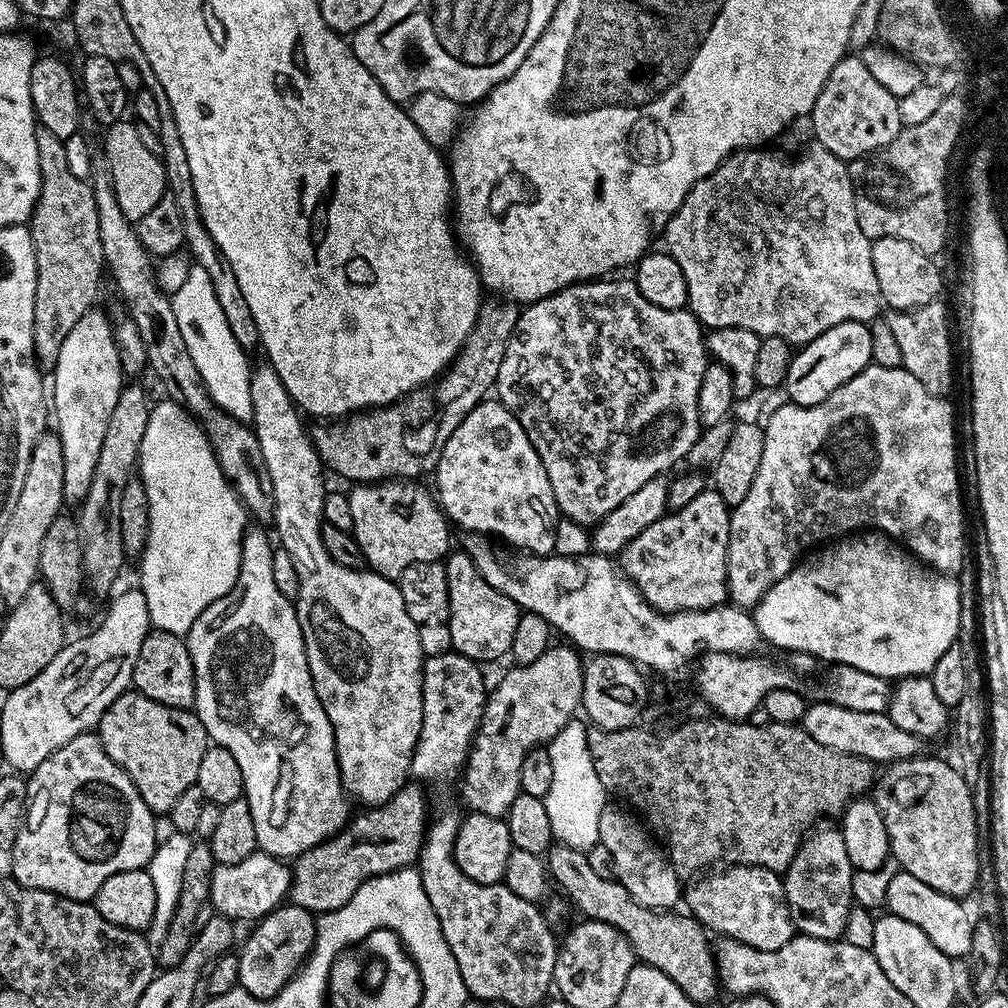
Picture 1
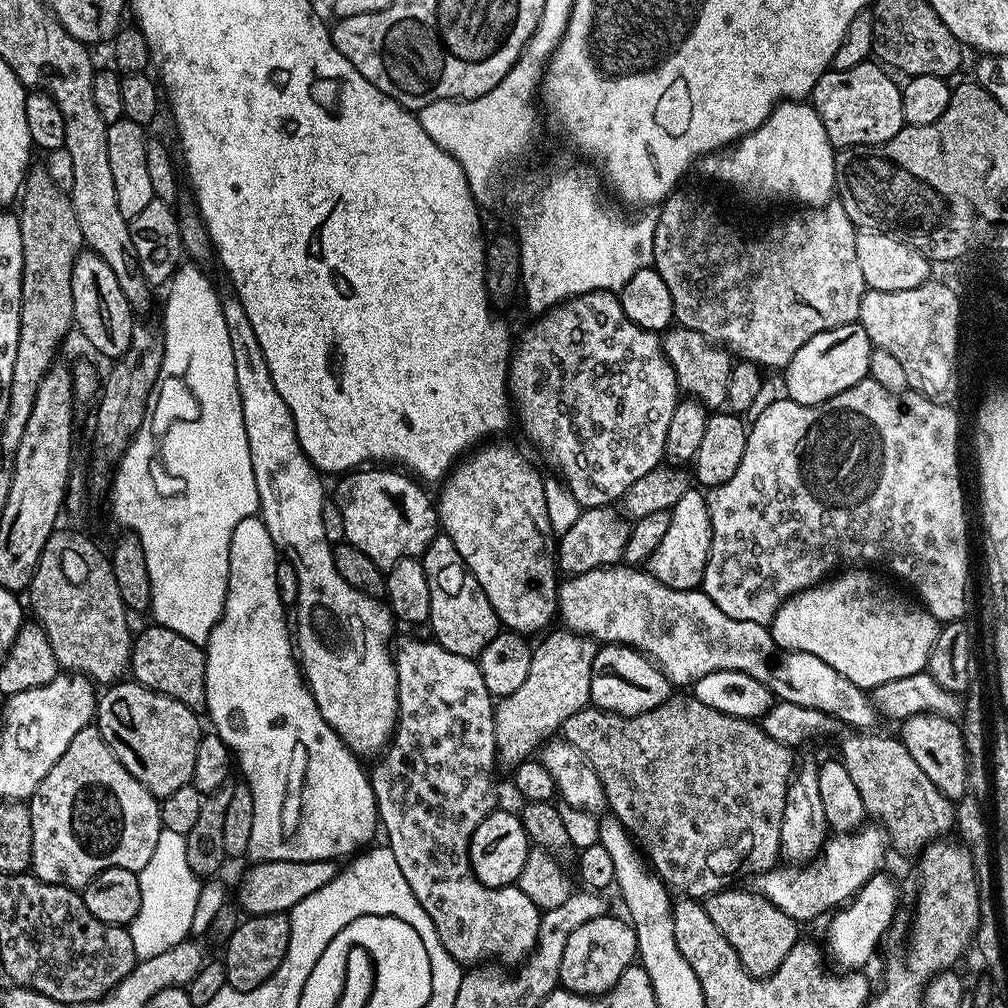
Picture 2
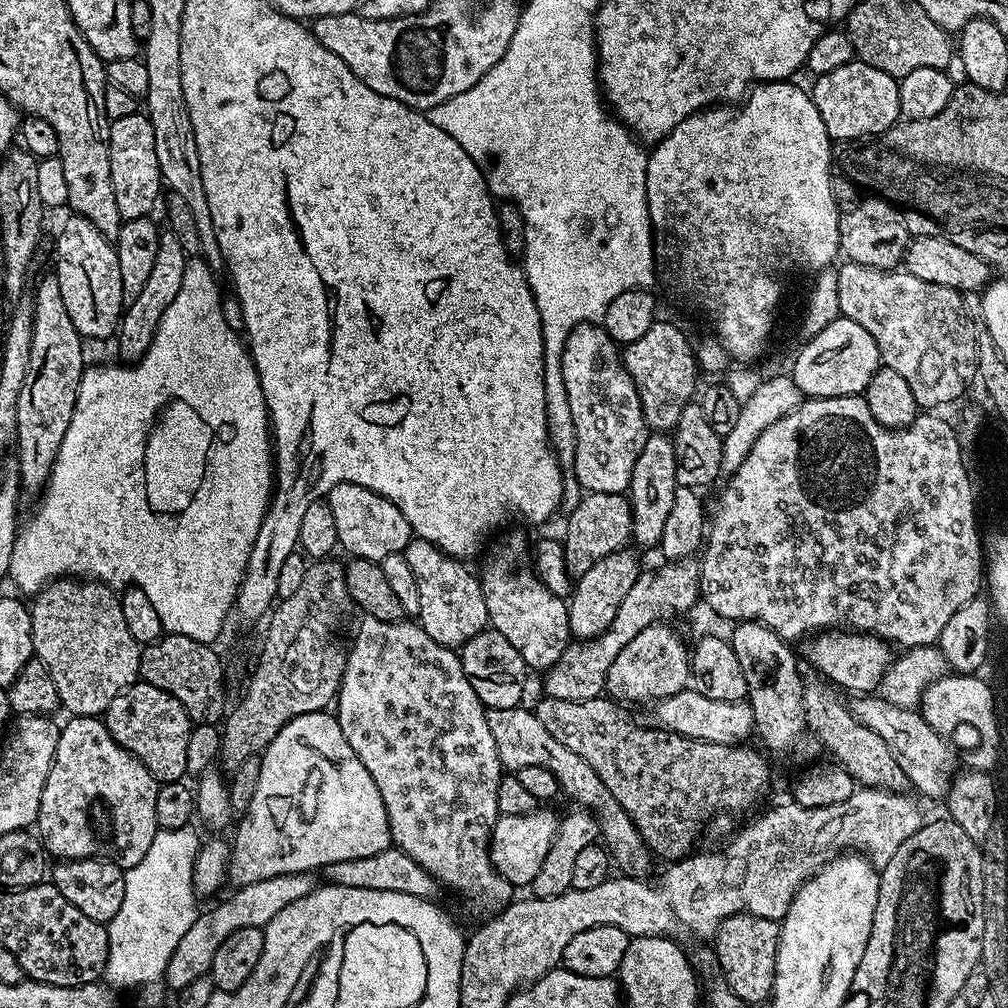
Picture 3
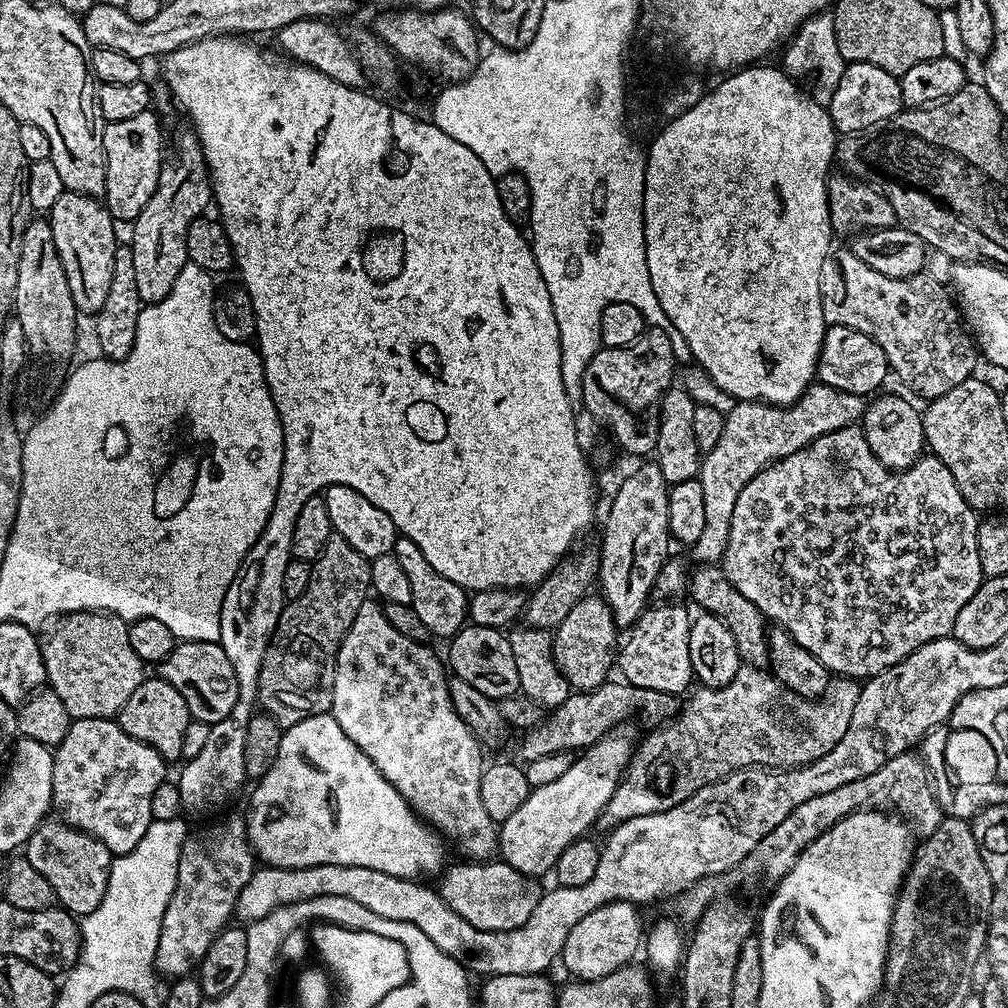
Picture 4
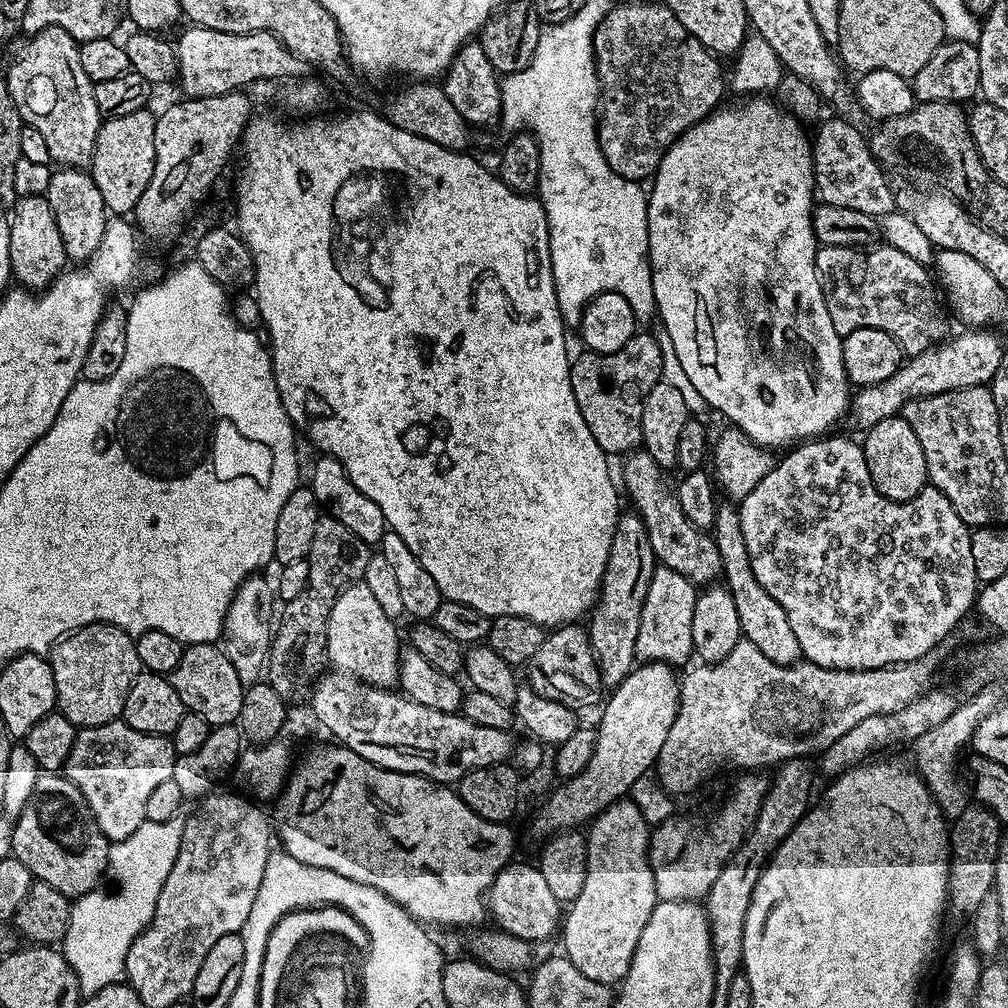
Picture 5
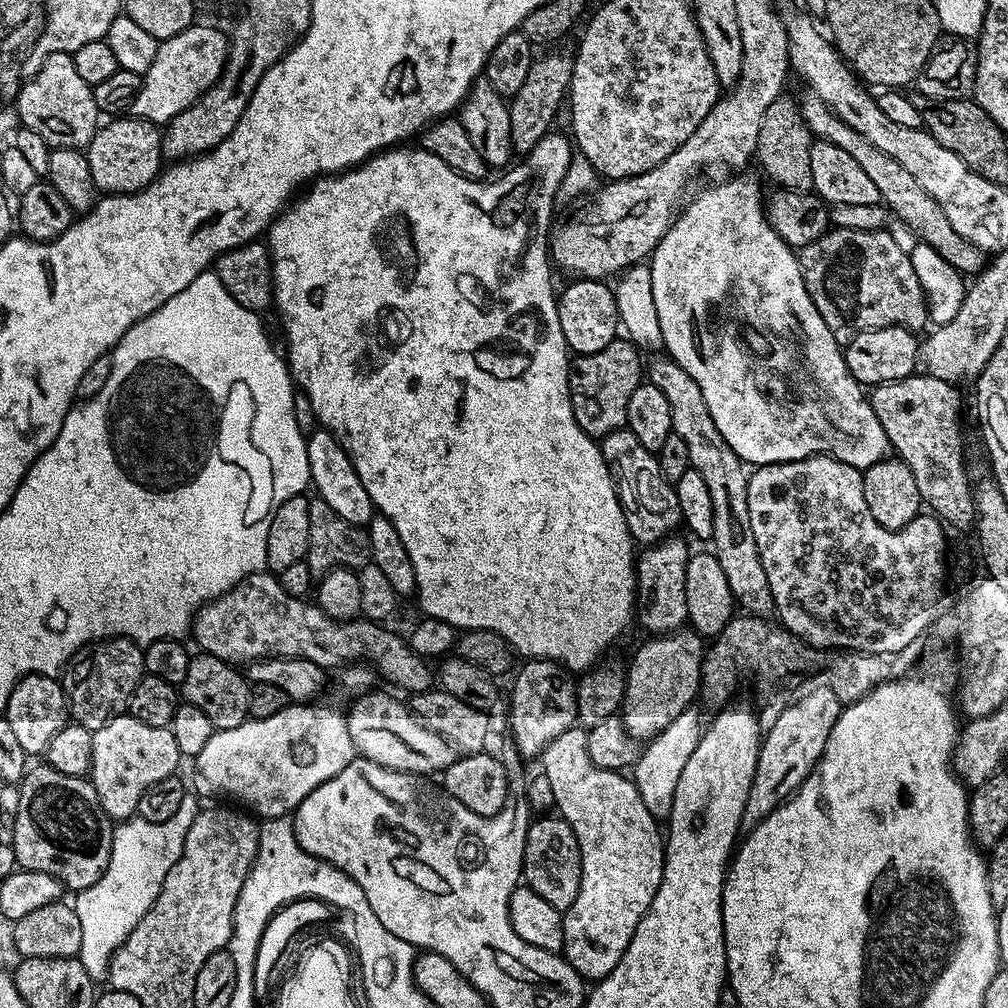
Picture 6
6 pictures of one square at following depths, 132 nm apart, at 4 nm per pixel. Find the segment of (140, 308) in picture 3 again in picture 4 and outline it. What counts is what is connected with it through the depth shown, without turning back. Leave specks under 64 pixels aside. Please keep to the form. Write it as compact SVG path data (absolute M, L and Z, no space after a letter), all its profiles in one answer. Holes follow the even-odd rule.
M195 131L180 132L170 140L170 151L160 169L158 186L154 186L154 194L150 194L150 202L138 214L136 220L131 221L132 241L130 247L134 258L134 278L138 282L138 294L144 304L157 304L170 290L174 290L174 278L182 274L182 266L189 263L186 248L186 234L190 224L195 219L203 217L213 203L212 182L208 179L208 164L204 161L204 151L200 145L200 138Z

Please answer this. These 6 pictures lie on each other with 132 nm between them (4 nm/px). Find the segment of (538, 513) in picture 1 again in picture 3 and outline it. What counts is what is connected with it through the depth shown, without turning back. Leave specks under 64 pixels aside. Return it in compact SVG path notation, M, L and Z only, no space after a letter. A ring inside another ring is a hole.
M520 536L513 538L509 544L504 544L488 561L484 564L484 569L479 569L478 579L480 589L484 591L486 598L486 610L488 611L489 625L503 635L518 650L522 660L528 670L540 668L547 670L562 658L564 649L570 643L570 633L568 629L568 603L569 601L563 596L554 594L546 590L546 586L536 577L535 571L524 568L516 568L523 558L524 540Z

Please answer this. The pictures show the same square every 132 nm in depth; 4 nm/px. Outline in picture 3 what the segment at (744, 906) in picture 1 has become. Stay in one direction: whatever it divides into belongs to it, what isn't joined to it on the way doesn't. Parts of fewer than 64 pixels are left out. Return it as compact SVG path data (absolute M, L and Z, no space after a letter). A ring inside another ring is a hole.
M734 914L718 926L714 937L716 963L722 978L742 998L753 1006L767 1001L772 995L772 983L776 977L776 955L780 925L770 918L758 918L754 914Z

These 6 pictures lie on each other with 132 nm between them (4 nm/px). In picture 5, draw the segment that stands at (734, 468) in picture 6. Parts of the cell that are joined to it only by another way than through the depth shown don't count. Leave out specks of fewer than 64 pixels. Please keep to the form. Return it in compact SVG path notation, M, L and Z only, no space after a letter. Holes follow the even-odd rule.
M724 502L717 507L716 521L710 530L710 535L716 539L716 545L722 558L723 583L734 598L734 606L738 609L738 622L743 639L754 642L766 658L775 664L794 664L801 659L802 653L798 646L798 638L790 626L790 618L786 618L786 610L762 590L762 586L754 578L754 570L750 566L749 554L746 550L746 540L742 538L742 522L737 505Z

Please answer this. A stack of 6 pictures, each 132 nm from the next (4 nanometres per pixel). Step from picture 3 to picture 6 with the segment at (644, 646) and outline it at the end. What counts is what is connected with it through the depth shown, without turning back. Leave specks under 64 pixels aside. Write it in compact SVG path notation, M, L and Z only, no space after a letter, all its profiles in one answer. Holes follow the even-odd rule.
M680 534L665 536L657 544L649 544L636 560L636 607L635 619L640 620L648 634L667 634L685 627L686 610L686 566L690 547Z

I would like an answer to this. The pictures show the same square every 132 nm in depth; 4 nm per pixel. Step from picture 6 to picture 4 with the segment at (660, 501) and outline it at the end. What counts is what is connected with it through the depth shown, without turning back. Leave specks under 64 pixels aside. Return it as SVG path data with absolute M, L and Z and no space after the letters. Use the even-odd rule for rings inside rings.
M704 562L696 567L700 568L691 569L688 577L687 595L692 595L693 602L700 607L700 610L709 616L718 618L724 623L726 630L730 630L730 634L734 634L734 646L738 646L738 654L743 663L757 666L767 665L770 628L763 614L758 610L758 606L754 606L754 602L750 602L750 598L746 598L743 594L738 594L738 590L734 590L730 578L726 578L723 567L712 562Z

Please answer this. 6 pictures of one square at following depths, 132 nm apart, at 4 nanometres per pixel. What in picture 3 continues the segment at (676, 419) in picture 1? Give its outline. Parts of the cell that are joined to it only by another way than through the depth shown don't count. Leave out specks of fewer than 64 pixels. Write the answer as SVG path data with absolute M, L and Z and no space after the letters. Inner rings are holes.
M595 323L580 324L570 334L570 338L566 338L562 376L566 382L566 394L570 398L570 414L574 414L574 474L580 486L585 493L627 493L632 483L634 462L638 462L638 454L642 454L642 446L646 446L650 429L644 417L644 408L640 404L640 391L624 367L621 349L615 340L608 337L603 327Z

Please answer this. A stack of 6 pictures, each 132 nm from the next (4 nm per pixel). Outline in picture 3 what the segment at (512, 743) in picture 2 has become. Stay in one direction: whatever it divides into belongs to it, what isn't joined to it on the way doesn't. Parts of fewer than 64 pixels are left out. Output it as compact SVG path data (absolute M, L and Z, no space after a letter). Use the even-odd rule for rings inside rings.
M695 559L678 560L661 563L657 572L641 571L640 577L618 606L612 625L600 636L592 639L581 639L569 643L564 649L562 658L543 673L543 691L554 698L563 700L594 700L605 691L610 665L614 658L622 654L622 646L634 642L642 630L657 622L667 621L667 616L676 616L679 612L688 612L695 606L700 594L700 565Z

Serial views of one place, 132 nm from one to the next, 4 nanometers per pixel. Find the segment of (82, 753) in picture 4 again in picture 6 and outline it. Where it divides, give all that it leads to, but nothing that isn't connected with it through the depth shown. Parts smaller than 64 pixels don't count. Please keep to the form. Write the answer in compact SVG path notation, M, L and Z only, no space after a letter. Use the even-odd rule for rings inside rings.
M130 714L116 716L106 726L92 733L93 754L90 779L102 802L102 810L113 822L131 820L136 815L138 798L146 794L154 782L173 775L182 763L178 742L174 742L171 727L146 726Z

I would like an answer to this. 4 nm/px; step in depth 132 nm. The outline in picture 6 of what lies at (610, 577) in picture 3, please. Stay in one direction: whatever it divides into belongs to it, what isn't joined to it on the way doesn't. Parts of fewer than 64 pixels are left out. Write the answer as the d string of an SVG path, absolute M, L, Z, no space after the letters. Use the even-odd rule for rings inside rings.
M529 659L524 664L512 684L510 730L513 747L523 759L530 760L534 756L539 757L554 738L575 727L576 695L573 681L556 661Z

